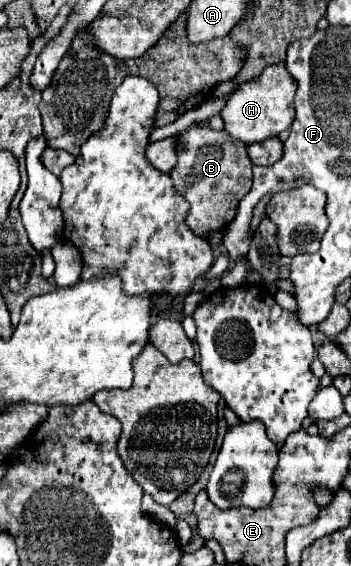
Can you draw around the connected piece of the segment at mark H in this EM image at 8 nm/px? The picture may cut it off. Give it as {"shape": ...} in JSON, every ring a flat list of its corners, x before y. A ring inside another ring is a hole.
{"shape":[[284,63,266,67,256,79,238,85,236,91,230,95,222,111,222,119,226,123,224,129,230,133,230,137,240,139,246,145,280,135,294,121,294,107,292,107,294,93,296,93,296,79,292,79]]}

